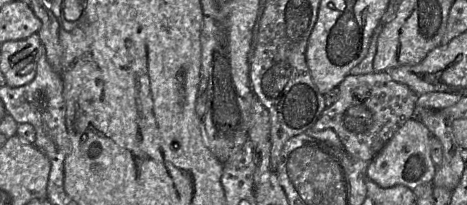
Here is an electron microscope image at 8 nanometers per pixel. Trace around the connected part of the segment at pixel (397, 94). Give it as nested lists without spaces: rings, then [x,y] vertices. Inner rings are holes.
[[[388,72],[348,75],[339,90],[338,100],[325,108],[313,129],[335,131],[348,155],[365,163],[372,161],[395,132],[415,116],[418,95],[407,85],[394,81]]]

